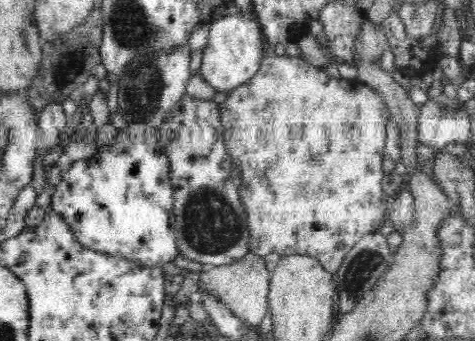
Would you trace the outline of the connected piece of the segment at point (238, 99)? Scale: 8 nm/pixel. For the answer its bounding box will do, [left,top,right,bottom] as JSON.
[219,53,390,274]

